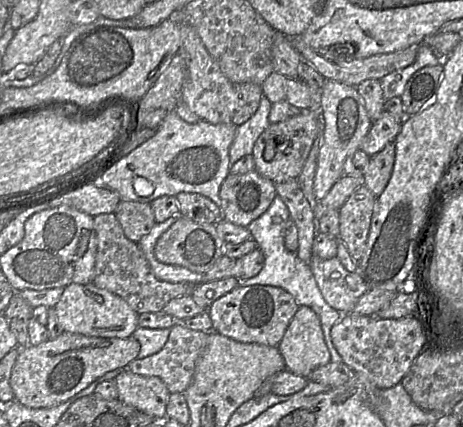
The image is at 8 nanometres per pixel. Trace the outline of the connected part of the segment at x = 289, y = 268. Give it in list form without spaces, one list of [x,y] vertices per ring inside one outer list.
[[[276,196],[267,211],[247,226],[251,233],[251,238],[256,242],[257,248],[263,253],[264,266],[256,276],[240,281],[240,285],[268,285],[279,287],[291,294],[298,306],[311,308],[320,319],[324,341],[330,352],[331,362],[343,362],[330,336],[331,328],[340,320],[343,314],[333,309],[324,300],[309,263],[303,262],[297,257],[296,253],[292,253],[286,248],[284,231],[286,223],[289,220],[290,213],[287,206],[279,196]]]

